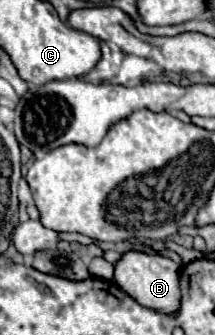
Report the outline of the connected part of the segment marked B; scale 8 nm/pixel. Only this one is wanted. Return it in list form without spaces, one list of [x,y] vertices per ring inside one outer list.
[[[128,251],[116,263],[114,281],[124,293],[128,293],[142,307],[154,309],[158,313],[174,315],[180,309],[180,269],[182,269],[180,263],[174,263],[174,261],[170,261],[158,253],[146,255],[146,253]]]

